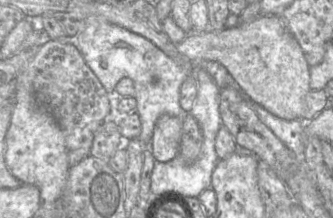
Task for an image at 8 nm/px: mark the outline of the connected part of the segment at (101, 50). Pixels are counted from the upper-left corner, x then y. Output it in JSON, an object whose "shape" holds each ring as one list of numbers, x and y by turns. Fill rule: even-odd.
{"shape":[[89,16,84,29,73,38,85,63,96,75,108,93,115,92,116,84,124,77,134,83,136,113,141,121,141,134,137,140,143,145,151,142,157,120,163,114,184,120,186,111,179,103,180,86,190,75,182,65,168,57,151,41,99,16]]}

